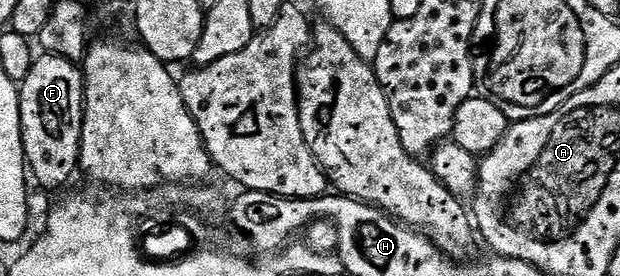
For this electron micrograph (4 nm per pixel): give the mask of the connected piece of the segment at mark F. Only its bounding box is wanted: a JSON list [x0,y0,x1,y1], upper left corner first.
[20,55,84,189]

